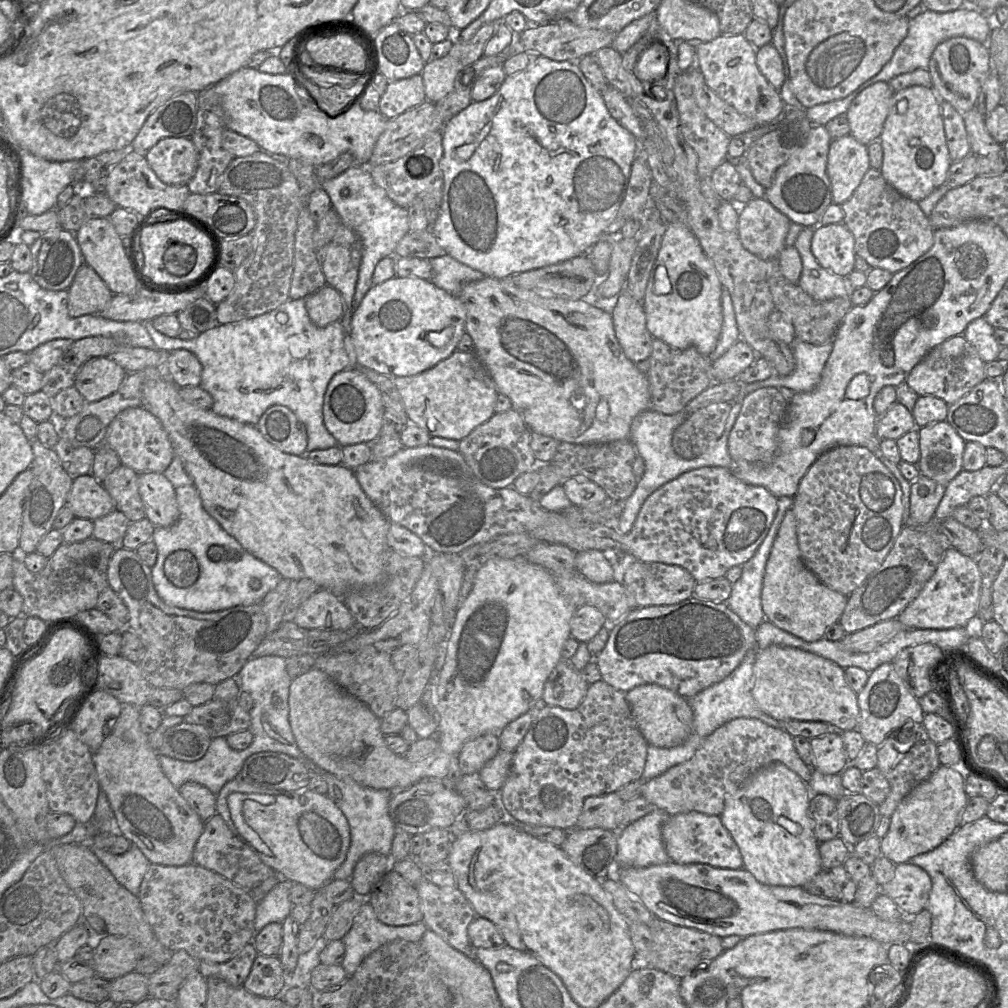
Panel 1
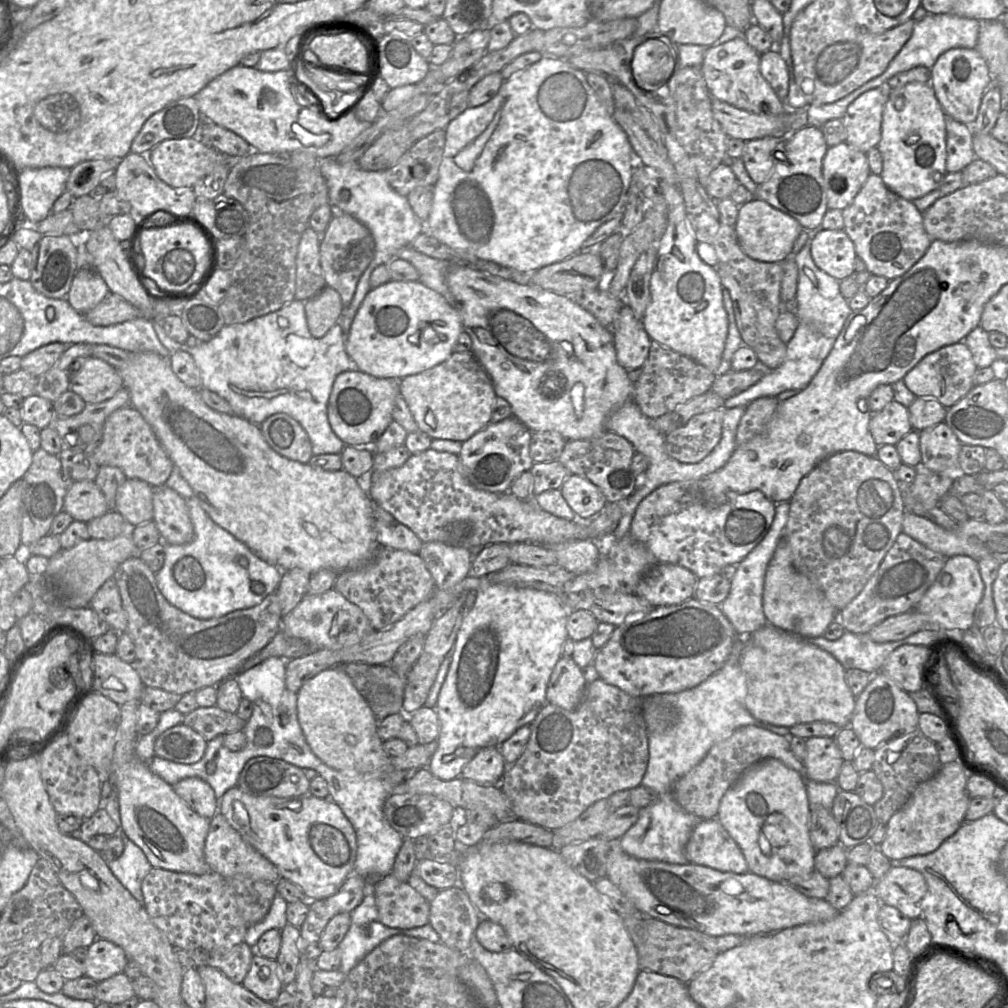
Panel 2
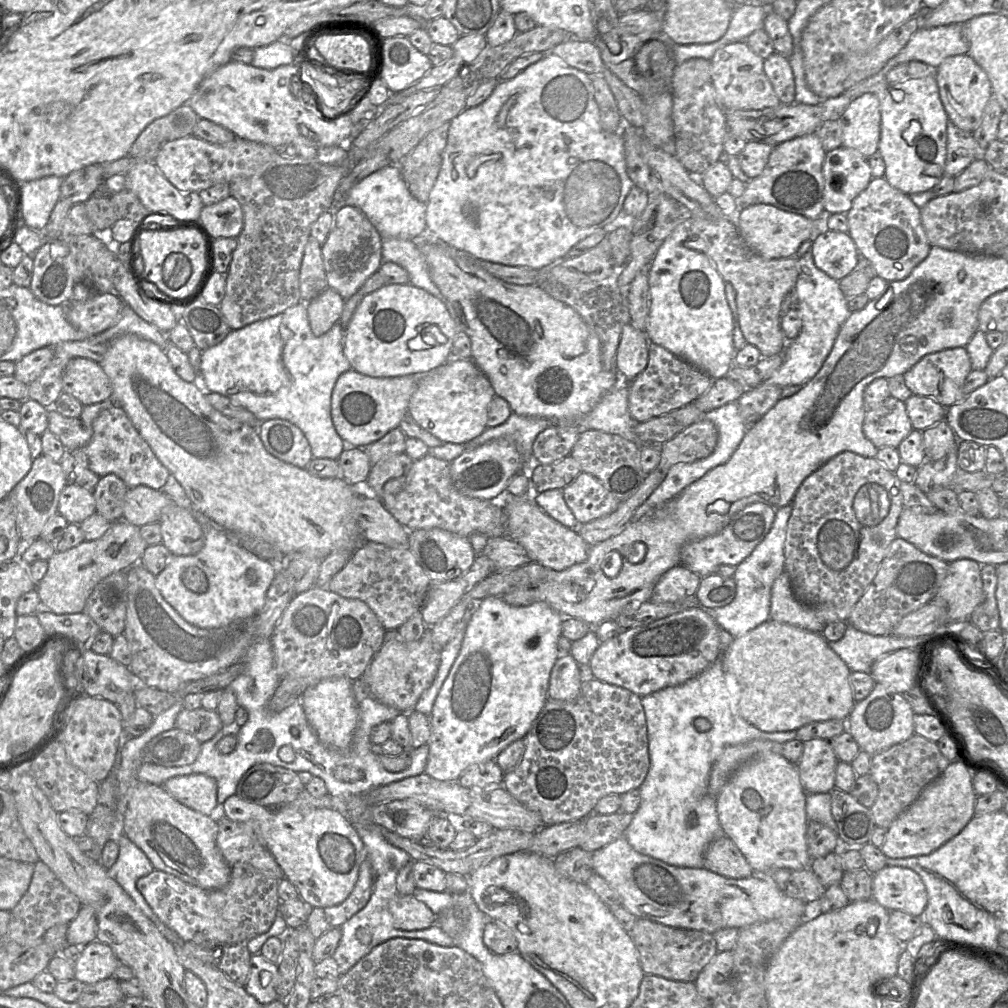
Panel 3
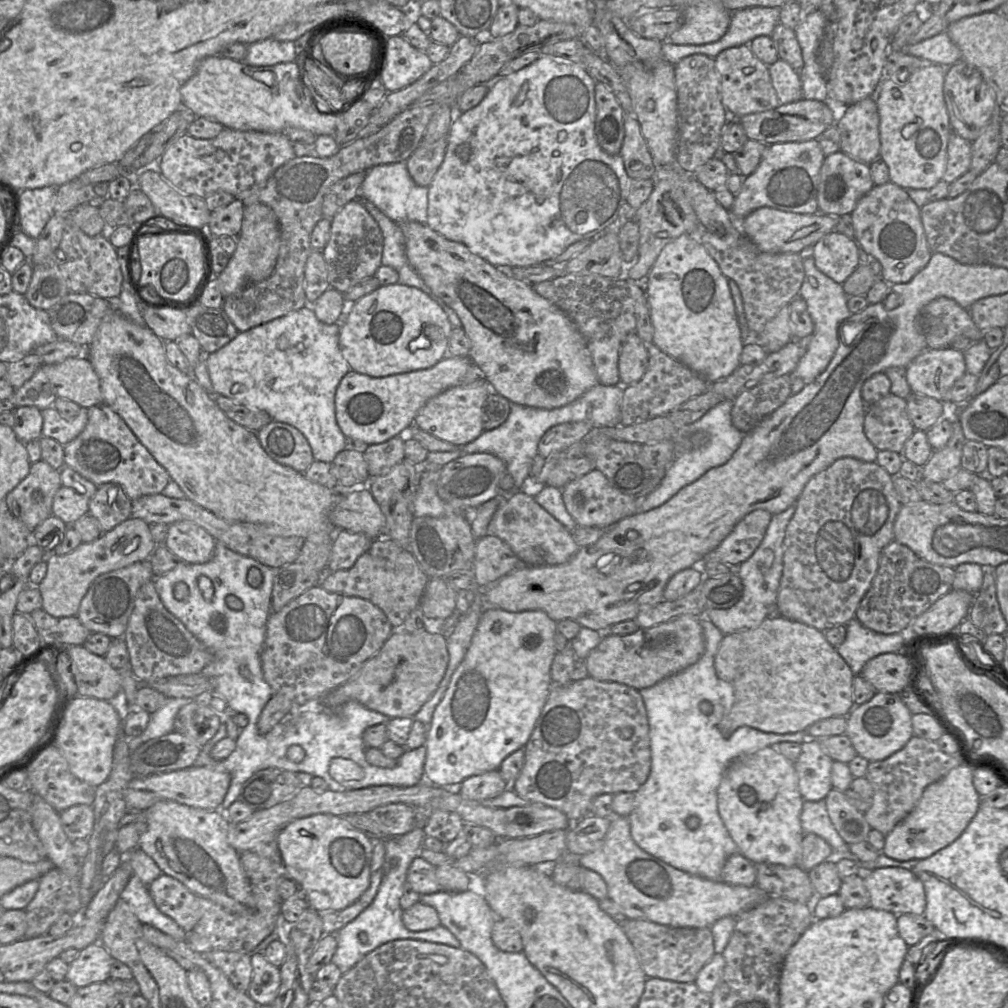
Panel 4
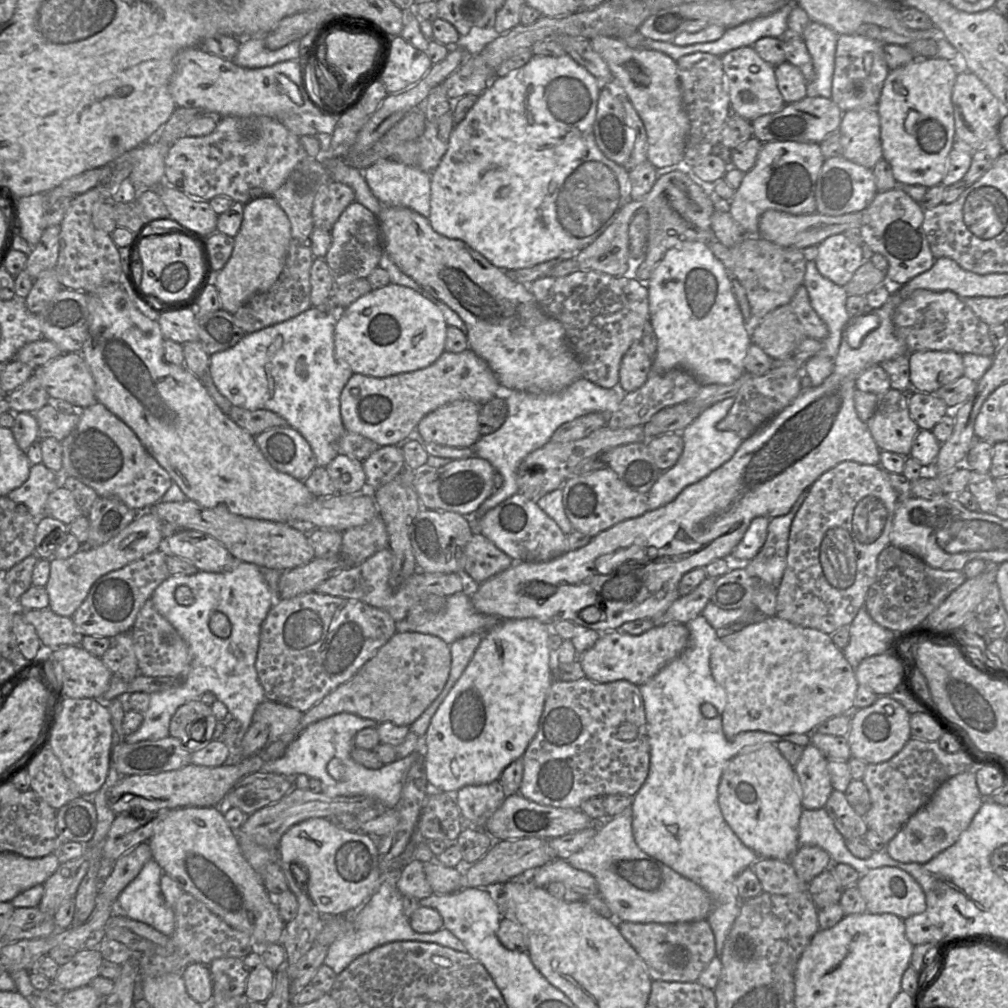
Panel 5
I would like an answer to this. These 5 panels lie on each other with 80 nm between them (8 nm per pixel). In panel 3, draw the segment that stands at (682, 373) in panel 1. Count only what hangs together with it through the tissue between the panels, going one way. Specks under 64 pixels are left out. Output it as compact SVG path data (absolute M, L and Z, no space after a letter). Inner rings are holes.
M649 341L648 364L645 370L628 383L628 409L637 422L665 415L693 403L706 393L713 379L701 369L681 359L662 346Z

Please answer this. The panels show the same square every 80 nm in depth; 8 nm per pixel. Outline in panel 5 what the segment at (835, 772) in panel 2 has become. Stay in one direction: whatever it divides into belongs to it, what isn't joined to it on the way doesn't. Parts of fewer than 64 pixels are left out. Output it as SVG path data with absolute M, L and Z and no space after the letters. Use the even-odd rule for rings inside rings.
M813 744L804 747L803 754L794 766L800 783L803 809L816 810L825 807L834 790L828 772L828 759Z

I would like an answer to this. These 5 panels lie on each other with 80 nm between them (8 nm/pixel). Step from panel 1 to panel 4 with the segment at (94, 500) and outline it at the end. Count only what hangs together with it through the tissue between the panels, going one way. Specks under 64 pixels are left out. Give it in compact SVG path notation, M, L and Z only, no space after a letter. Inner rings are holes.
M61 486L55 493L52 503L52 515L67 525L72 525L82 516L89 514L90 499L77 493L70 487Z

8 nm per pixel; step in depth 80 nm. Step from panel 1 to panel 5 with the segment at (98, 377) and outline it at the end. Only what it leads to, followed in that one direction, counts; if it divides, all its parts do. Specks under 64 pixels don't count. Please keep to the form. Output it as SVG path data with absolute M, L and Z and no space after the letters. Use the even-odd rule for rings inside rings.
M80 352L63 353L34 368L32 375L39 379L51 400L64 400L77 409L96 402L95 382Z

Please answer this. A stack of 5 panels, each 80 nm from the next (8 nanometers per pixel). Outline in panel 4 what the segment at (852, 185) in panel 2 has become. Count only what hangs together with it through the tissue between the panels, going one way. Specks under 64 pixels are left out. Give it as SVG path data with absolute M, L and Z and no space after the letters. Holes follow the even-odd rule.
M842 151L826 156L819 175L819 211L833 217L851 214L859 200L875 185L869 166L868 164L852 159Z

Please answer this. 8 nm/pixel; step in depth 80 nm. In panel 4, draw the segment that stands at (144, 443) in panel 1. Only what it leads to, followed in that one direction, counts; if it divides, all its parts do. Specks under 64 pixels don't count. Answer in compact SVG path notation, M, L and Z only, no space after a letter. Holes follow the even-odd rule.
M106 404L95 405L87 410L86 427L74 440L64 445L64 465L97 486L108 482L119 484L131 500L160 494L168 484L170 475L125 421Z

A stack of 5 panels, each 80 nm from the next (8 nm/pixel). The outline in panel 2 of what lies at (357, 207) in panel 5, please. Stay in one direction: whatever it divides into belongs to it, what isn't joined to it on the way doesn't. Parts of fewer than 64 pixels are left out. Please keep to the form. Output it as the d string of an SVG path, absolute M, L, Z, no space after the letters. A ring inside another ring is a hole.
M336 212L320 240L320 265L326 286L335 289L344 307L352 301L357 284L373 259L375 242L370 231L349 214Z

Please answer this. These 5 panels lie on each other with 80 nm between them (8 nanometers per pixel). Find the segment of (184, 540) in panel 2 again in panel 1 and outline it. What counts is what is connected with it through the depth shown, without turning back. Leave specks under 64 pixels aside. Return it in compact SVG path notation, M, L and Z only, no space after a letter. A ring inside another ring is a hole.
M163 473L138 474L138 490L145 514L155 527L170 527L179 518L176 493Z

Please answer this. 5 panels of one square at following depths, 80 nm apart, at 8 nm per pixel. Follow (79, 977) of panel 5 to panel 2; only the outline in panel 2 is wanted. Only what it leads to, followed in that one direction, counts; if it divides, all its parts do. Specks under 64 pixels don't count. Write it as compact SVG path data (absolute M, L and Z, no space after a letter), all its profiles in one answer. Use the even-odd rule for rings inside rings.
M97 937L88 947L87 957L83 961L85 976L99 983L122 973L128 962L129 959L120 946Z

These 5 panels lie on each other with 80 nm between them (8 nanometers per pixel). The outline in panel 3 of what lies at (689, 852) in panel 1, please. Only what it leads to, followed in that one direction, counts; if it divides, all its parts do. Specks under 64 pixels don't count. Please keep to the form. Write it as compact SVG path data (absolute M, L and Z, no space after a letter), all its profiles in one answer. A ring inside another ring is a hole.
M726 835L715 839L708 846L703 867L732 879L744 879L755 874L745 856Z

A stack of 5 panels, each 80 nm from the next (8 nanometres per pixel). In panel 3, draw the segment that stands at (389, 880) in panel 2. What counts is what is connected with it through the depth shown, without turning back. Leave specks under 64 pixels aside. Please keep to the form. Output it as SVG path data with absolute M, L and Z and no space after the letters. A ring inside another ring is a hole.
M396 894L388 904L395 928L422 930L436 924L437 916L414 895Z

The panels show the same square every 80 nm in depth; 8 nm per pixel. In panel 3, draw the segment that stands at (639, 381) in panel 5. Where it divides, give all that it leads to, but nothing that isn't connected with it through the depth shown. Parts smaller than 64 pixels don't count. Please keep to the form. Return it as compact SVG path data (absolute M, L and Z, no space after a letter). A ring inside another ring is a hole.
M632 323L624 326L616 354L616 369L620 378L632 381L645 370L648 346L645 331L635 328Z

